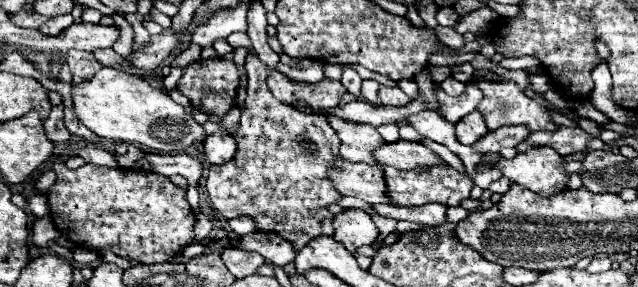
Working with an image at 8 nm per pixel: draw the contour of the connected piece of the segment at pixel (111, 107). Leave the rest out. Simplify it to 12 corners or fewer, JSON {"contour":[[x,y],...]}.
{"contour":[[104,66],[74,86],[96,136],[182,154],[206,138],[184,106]]}

